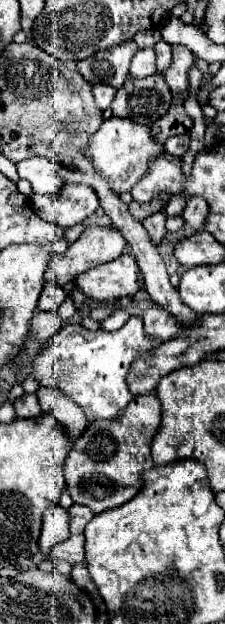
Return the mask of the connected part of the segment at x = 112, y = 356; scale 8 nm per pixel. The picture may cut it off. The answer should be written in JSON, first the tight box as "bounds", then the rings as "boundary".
{"bounds":[31,316,155,422],"boundary":[[[131,316],[115,332],[107,332],[101,328],[93,332],[83,328],[81,324],[65,324],[53,336],[49,348],[31,360],[33,376],[41,386],[59,388],[65,396],[77,402],[89,422],[97,418],[113,418],[133,398],[125,382],[131,358],[151,352],[153,346],[155,342],[145,334],[143,320],[139,316]]]}

